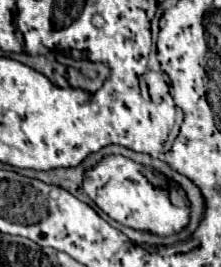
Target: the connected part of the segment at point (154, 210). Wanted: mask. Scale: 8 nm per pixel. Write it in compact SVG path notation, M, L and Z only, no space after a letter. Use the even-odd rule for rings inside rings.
M121 155L103 157L95 167L87 169L83 175L83 189L91 201L111 219L133 229L155 235L171 235L181 231L189 221L189 203L179 185L169 183L169 187L153 187L151 181L141 173L141 165Z

